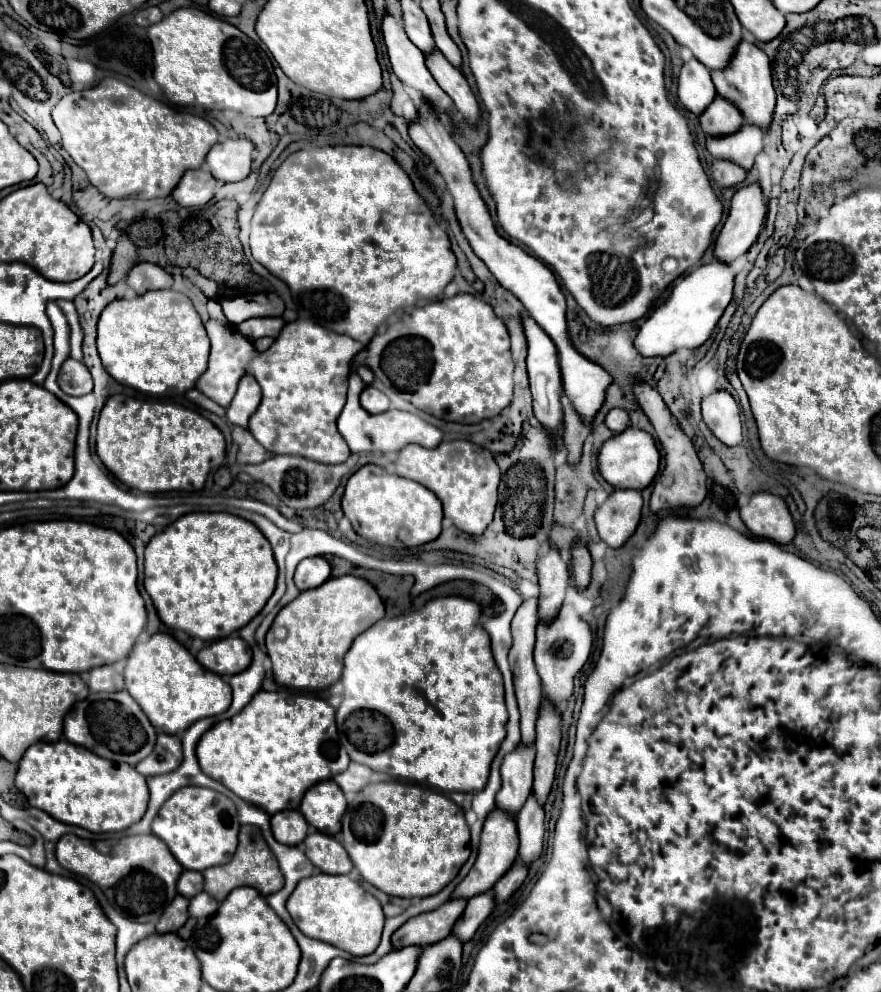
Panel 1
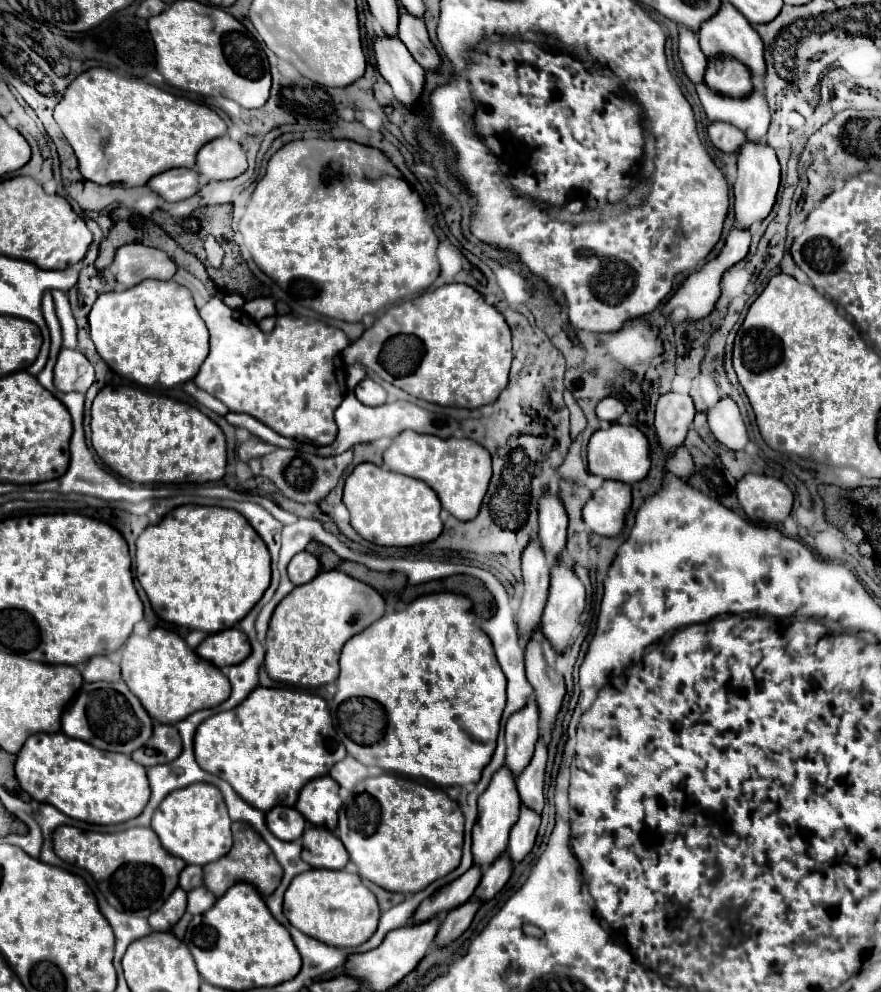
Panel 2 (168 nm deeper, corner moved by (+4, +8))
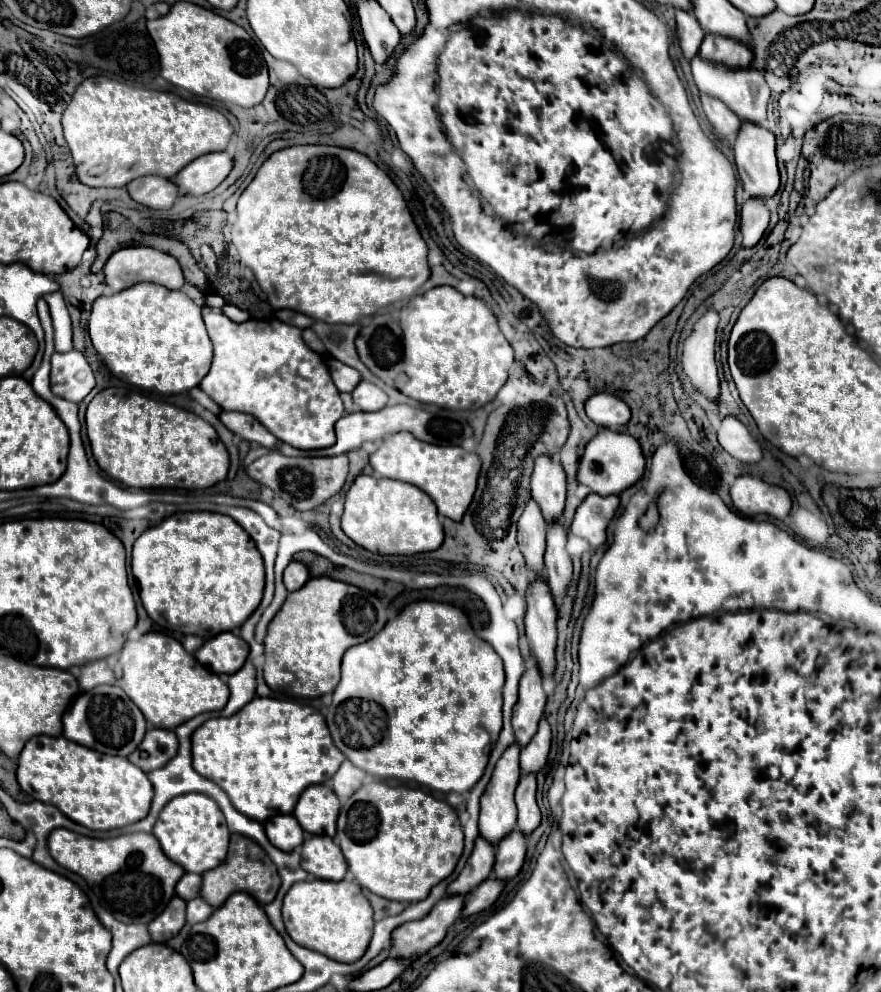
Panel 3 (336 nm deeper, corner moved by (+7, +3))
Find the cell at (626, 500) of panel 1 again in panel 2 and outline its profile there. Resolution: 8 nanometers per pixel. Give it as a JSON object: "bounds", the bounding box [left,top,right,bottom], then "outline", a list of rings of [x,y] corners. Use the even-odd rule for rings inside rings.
{"bounds":[584,480,632,536],"outline":[[[604,480],[584,506],[584,522],[598,536],[618,536],[632,504],[632,490],[626,482]]]}

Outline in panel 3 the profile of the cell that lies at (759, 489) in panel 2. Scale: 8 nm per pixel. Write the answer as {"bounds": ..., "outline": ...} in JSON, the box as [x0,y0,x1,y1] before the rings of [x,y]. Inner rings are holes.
{"bounds":[731,475,791,519],"outline":[[[741,475],[731,485],[731,501],[735,509],[747,517],[765,513],[775,519],[785,519],[791,511],[791,497],[783,487],[765,483],[759,477]]]}

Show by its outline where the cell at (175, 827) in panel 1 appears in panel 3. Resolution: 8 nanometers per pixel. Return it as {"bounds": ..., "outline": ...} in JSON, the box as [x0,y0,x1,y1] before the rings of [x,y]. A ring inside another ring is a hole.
{"bounds":[153,793,229,875],"outline":[[[189,793],[169,801],[169,805],[165,805],[155,823],[153,835],[159,839],[163,853],[171,861],[181,865],[187,873],[203,875],[205,871],[221,865],[227,855],[229,845],[227,821],[217,803],[211,797],[205,797],[203,793]]]}

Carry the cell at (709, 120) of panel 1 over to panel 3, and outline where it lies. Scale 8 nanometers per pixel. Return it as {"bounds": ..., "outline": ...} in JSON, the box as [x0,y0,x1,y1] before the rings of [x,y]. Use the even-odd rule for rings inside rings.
{"bounds":[701,33,753,67],"outline":[[[707,33],[701,43],[701,55],[711,61],[725,63],[729,67],[749,67],[747,61],[753,59],[753,51],[749,45],[743,45],[731,37]]]}

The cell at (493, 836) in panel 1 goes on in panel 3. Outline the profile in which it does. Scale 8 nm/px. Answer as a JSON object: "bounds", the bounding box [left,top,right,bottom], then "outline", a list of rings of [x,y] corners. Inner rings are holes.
{"bounds":[479,743,521,843],"outline":[[[513,743],[509,749],[503,751],[501,759],[495,765],[495,771],[491,775],[491,781],[481,797],[481,817],[479,817],[479,833],[483,837],[489,837],[489,841],[497,843],[503,835],[511,833],[517,827],[517,805],[515,805],[515,789],[517,781],[521,777],[521,767],[519,767],[519,753],[521,745]]]}

